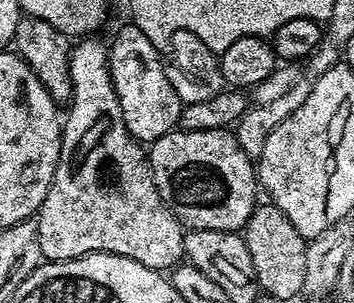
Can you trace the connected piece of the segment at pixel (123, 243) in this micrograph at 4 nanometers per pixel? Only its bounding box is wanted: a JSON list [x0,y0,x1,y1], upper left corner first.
[35,36,186,272]

